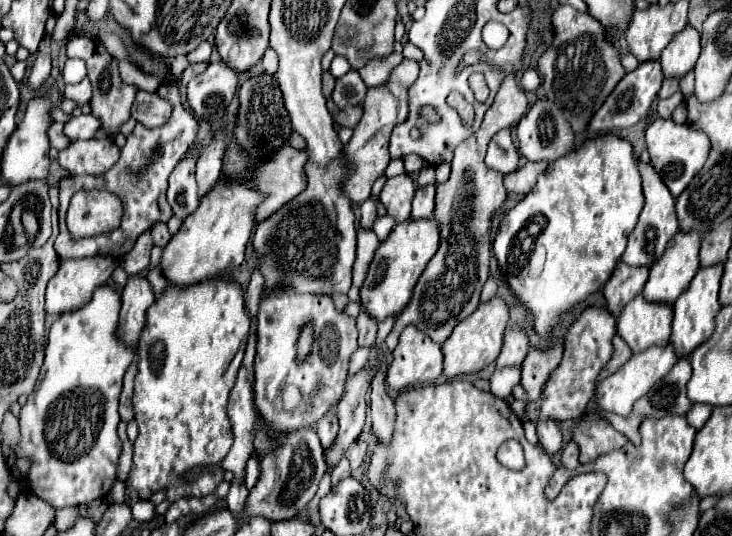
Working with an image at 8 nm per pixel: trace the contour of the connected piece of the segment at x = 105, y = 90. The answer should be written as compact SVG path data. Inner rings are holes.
M74 35L74 37L70 37L66 41L66 55L68 57L78 57L78 59L86 61L88 79L92 83L92 101L90 101L92 115L96 115L102 121L102 129L110 131L110 135L114 137L118 133L120 125L130 119L130 109L132 109L132 103L136 99L138 89L134 85L128 85L128 83L124 83L120 79L118 61L116 61L116 57L112 57L108 53L106 47L98 47L98 43L92 43L92 41L90 41L90 45L88 45L88 39L84 35Z

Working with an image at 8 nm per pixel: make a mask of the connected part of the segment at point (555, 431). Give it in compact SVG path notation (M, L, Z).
M536 417L534 423L536 423L536 433L538 433L538 445L548 453L560 451L560 447L562 447L560 429L552 421L542 421L540 417Z

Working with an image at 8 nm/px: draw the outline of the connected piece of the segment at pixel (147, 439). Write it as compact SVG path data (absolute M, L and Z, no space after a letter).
M206 279L204 283L190 287L170 283L148 309L138 343L138 373L132 395L134 419L140 433L134 441L132 469L126 481L126 485L138 493L140 501L150 501L150 495L160 489L168 489L168 501L178 501L186 495L204 497L210 495L210 491L214 491L222 481L222 471L206 473L192 485L184 485L180 479L192 467L220 465L232 447L232 425L226 413L226 403L246 351L248 331L250 319L244 311L242 289L236 281Z

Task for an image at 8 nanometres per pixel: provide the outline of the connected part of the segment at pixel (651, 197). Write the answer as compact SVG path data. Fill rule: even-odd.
M638 163L638 171L642 177L642 191L644 191L644 207L642 213L638 217L638 223L634 227L634 231L628 237L628 247L622 255L622 261L628 265L654 265L660 255L664 253L668 241L676 235L678 231L678 221L676 221L676 213L674 213L674 199L668 191L668 187L660 181L660 175L652 169L650 163Z

